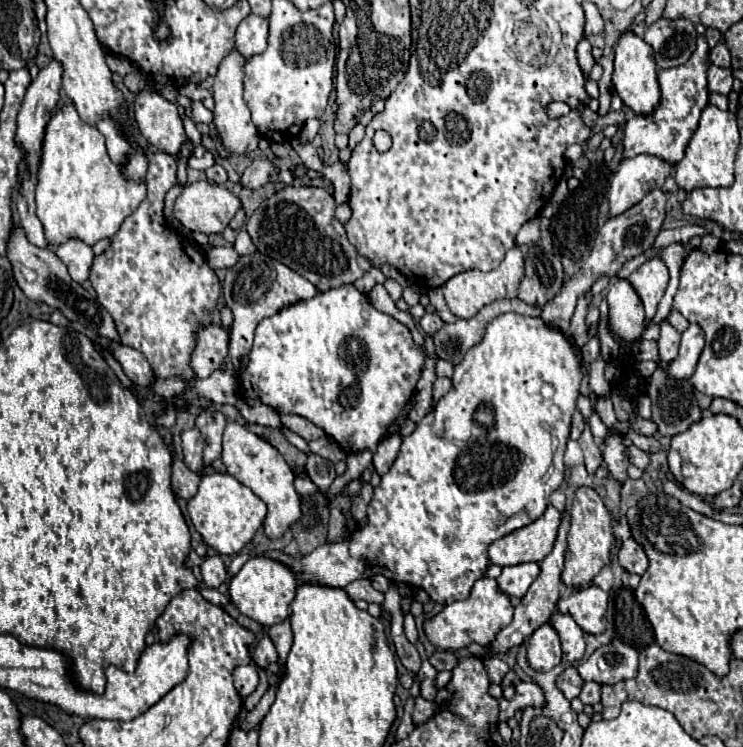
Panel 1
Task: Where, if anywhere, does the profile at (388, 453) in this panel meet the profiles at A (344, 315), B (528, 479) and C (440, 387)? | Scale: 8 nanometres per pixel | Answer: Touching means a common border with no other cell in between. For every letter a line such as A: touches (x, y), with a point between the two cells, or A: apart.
A: touches (380, 441)
B: touches (395, 459)
C: apart

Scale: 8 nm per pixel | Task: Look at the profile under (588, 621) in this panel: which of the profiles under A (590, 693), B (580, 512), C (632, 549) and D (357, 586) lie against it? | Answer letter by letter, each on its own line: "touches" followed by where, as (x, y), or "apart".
A: apart
B: touches (583, 587)
C: apart
D: apart

